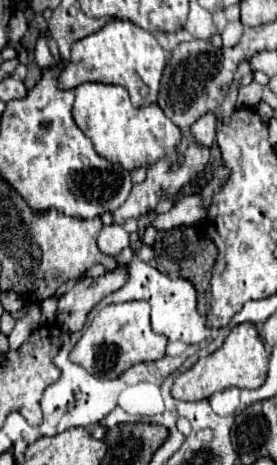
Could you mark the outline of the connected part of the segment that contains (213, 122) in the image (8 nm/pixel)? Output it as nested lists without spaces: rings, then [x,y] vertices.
[[[209,112],[209,114],[203,114],[193,126],[191,126],[191,132],[195,136],[195,140],[203,146],[211,146],[215,142],[215,136],[217,136],[217,114]]]

